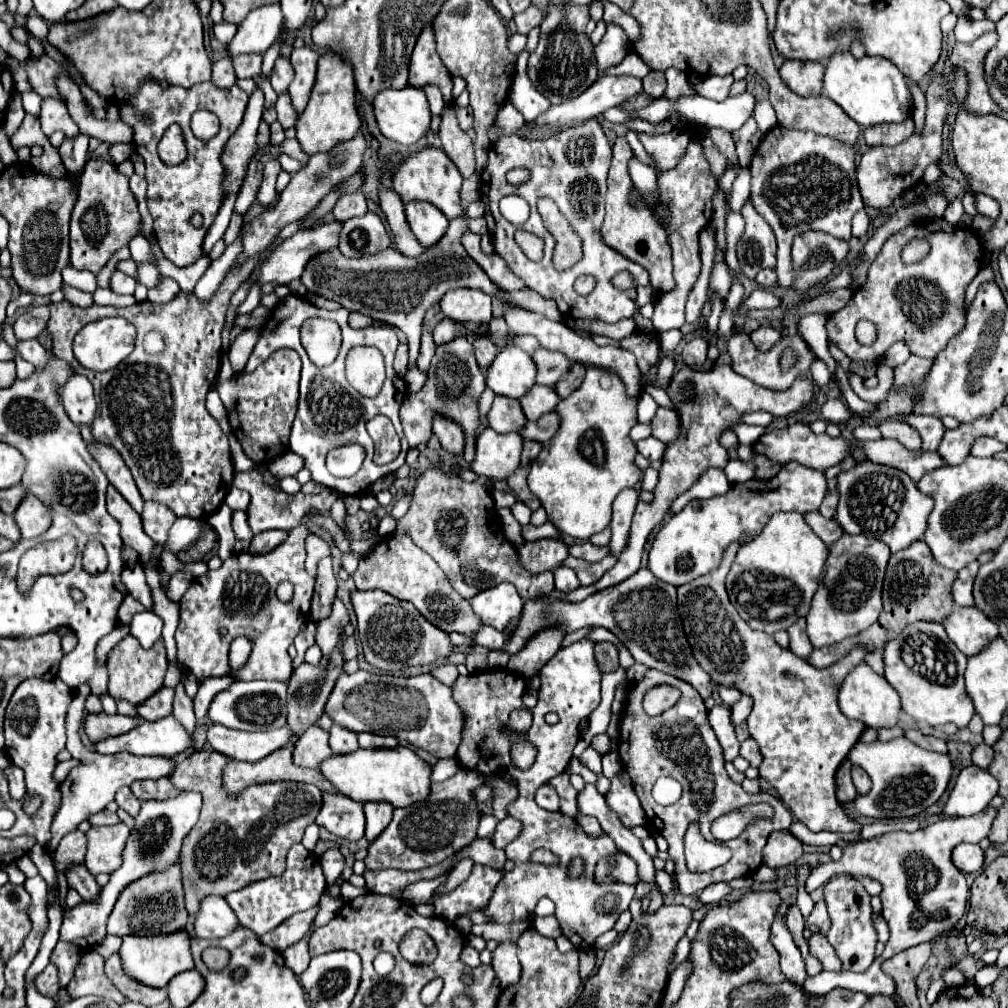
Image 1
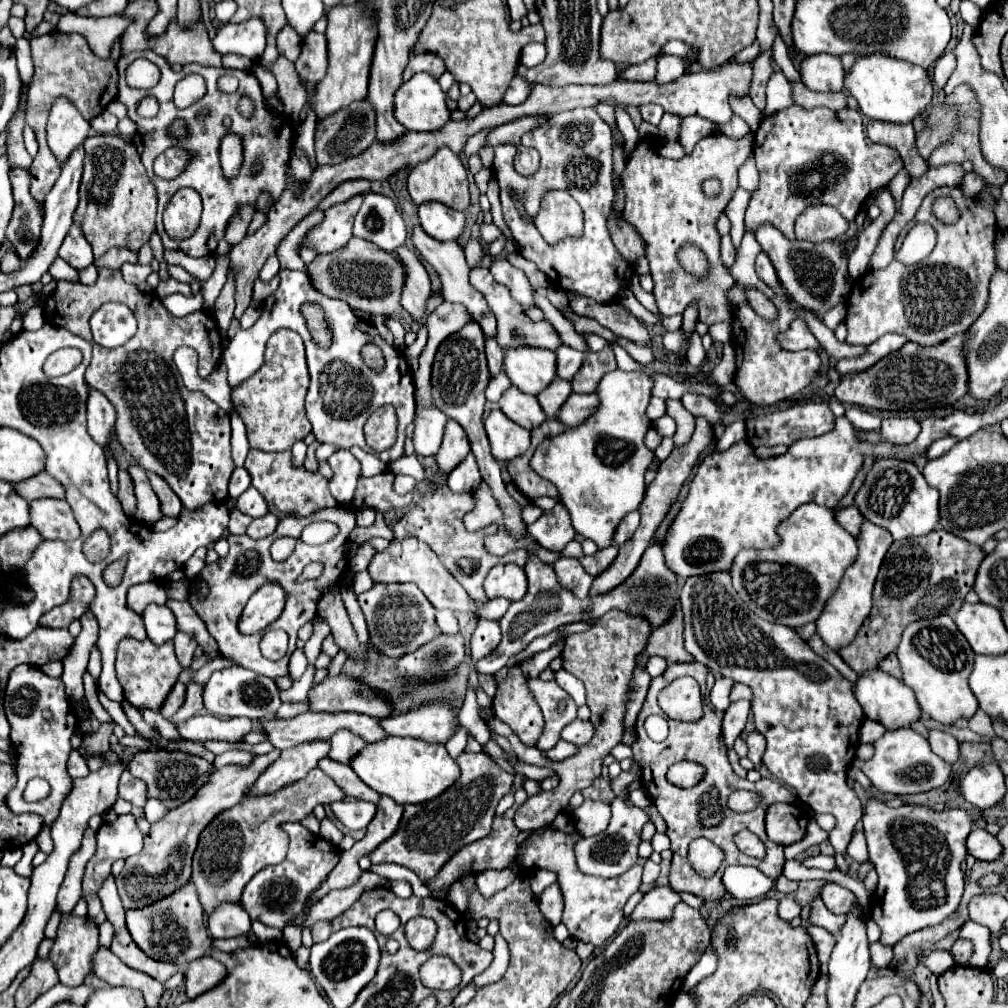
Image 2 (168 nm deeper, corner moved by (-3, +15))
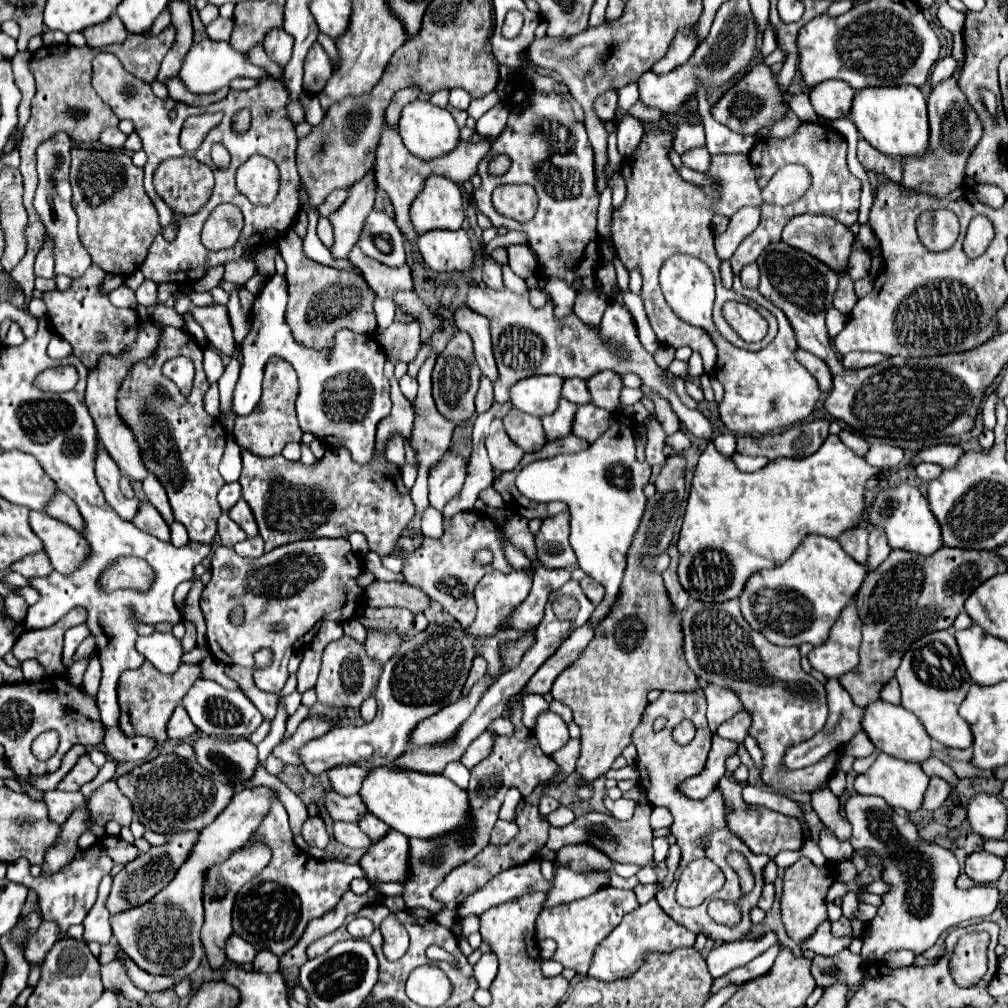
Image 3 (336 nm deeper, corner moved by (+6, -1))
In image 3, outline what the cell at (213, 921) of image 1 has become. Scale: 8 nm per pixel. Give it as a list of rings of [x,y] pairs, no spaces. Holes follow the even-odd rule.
[[[230,936],[226,944],[226,952],[228,952],[228,960],[236,962],[238,966],[252,964],[256,958],[256,950],[252,948],[252,944],[248,944],[246,940],[240,940],[240,936]]]

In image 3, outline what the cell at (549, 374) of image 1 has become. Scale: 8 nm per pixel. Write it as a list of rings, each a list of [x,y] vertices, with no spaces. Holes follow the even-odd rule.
[[[564,380],[564,398],[574,404],[590,404],[590,392],[584,380]]]

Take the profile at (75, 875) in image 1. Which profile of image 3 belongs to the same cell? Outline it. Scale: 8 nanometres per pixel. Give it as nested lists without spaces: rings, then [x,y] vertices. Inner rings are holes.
[[[118,954],[118,960],[124,960],[126,968],[128,968],[128,974],[130,974],[130,980],[138,986],[138,988],[144,988],[146,992],[158,992],[158,990],[166,990],[166,988],[172,988],[174,986],[174,978],[170,976],[154,976],[154,974],[146,974],[144,970],[140,970],[136,964],[132,964],[132,960],[126,956],[126,954]]]

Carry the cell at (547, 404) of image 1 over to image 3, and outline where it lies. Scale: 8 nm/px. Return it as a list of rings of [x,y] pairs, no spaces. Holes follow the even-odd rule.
[[[560,400],[560,408],[552,416],[542,416],[542,426],[548,436],[548,440],[558,440],[568,434],[572,434],[572,422],[576,414],[576,404],[568,400]]]

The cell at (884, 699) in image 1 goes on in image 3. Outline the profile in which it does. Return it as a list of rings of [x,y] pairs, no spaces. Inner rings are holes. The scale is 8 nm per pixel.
[[[878,700],[876,704],[870,704],[864,712],[864,732],[868,734],[868,738],[874,742],[874,746],[880,752],[892,754],[898,760],[922,764],[924,760],[928,760],[932,756],[932,744],[930,744],[932,740],[926,734],[922,722],[902,706],[888,704],[884,700]]]

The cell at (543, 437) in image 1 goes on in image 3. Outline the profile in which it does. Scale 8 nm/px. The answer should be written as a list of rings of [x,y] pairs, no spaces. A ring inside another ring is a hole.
[[[594,404],[578,406],[576,412],[576,424],[574,424],[574,436],[588,440],[590,444],[598,440],[608,428],[612,426],[612,414],[608,410],[602,410]]]

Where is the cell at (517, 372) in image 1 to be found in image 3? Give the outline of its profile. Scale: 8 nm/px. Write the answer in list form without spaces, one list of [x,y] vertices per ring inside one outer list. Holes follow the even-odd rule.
[[[530,376],[528,380],[520,380],[512,386],[510,402],[532,416],[546,416],[556,412],[560,396],[562,396],[560,376]]]

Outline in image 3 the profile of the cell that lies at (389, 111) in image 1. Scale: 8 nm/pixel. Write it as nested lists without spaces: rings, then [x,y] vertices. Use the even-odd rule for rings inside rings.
[[[414,100],[402,110],[402,118],[398,124],[398,132],[406,144],[406,148],[418,156],[420,160],[434,160],[440,156],[450,154],[460,144],[460,126],[452,118],[452,114],[446,108],[438,108],[432,102]]]

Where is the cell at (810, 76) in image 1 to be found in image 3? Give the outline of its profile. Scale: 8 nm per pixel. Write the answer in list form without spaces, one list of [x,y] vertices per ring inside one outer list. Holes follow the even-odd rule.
[[[826,80],[810,92],[810,102],[818,116],[826,120],[844,118],[850,114],[854,90],[840,80]]]

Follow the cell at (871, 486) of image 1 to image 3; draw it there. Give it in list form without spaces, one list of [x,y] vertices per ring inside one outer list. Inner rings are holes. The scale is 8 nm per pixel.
[[[900,484],[888,490],[880,490],[872,508],[868,510],[868,520],[872,526],[880,526],[886,530],[892,548],[904,548],[908,552],[930,556],[940,546],[944,546],[940,524],[930,510],[928,498],[922,496],[922,492],[910,484]]]

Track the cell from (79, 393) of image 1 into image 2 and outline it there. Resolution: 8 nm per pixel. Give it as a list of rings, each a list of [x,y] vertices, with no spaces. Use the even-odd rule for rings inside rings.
[[[89,388],[87,398],[87,428],[91,438],[99,446],[109,446],[109,440],[113,436],[113,420],[115,412],[109,400],[95,388]]]

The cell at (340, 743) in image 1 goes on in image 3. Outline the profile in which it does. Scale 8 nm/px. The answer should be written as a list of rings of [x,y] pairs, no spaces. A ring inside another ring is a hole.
[[[344,766],[344,768],[332,768],[332,772],[328,772],[328,778],[332,782],[332,788],[340,796],[352,796],[352,794],[360,792],[366,774],[368,772],[364,772],[364,768]]]

